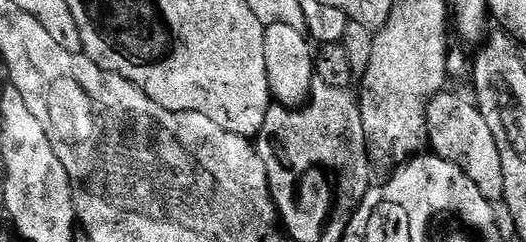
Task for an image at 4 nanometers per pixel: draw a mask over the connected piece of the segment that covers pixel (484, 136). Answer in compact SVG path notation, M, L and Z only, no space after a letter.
M447 93L436 94L427 104L427 142L430 149L436 158L456 162L467 173L469 180L481 188L481 196L493 204L498 203L505 192L505 172L501 168L497 140L474 101L467 99L466 102L455 94Z

